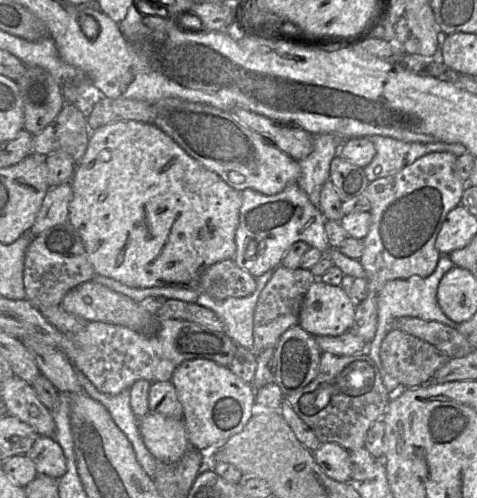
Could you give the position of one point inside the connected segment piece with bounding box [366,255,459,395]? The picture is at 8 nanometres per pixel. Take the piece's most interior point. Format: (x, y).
(416, 296)

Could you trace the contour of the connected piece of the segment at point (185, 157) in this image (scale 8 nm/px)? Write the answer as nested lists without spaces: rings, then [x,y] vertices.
[[[121,120],[91,131],[86,152],[77,163],[70,183],[73,198],[69,205],[68,221],[81,237],[88,260],[96,275],[112,278],[133,288],[168,287],[198,290],[201,275],[207,267],[223,260],[233,260],[235,256],[235,232],[239,224],[241,192],[229,186],[219,175],[206,169],[188,155],[170,136],[154,124]]]

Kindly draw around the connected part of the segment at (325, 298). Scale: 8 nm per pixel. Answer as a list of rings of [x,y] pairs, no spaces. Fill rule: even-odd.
[[[316,279],[302,301],[298,324],[312,336],[339,336],[351,329],[355,301],[341,288]]]

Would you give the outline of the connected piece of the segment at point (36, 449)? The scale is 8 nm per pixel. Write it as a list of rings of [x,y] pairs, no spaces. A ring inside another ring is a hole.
[[[39,436],[25,455],[33,461],[39,475],[58,480],[67,470],[64,452],[52,437]]]

